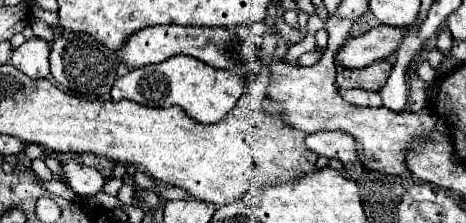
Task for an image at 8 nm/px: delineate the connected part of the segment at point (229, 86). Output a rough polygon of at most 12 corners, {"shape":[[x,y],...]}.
{"shape":[[174,55],[128,71],[110,95],[180,105],[218,123],[244,95],[246,75]]}

